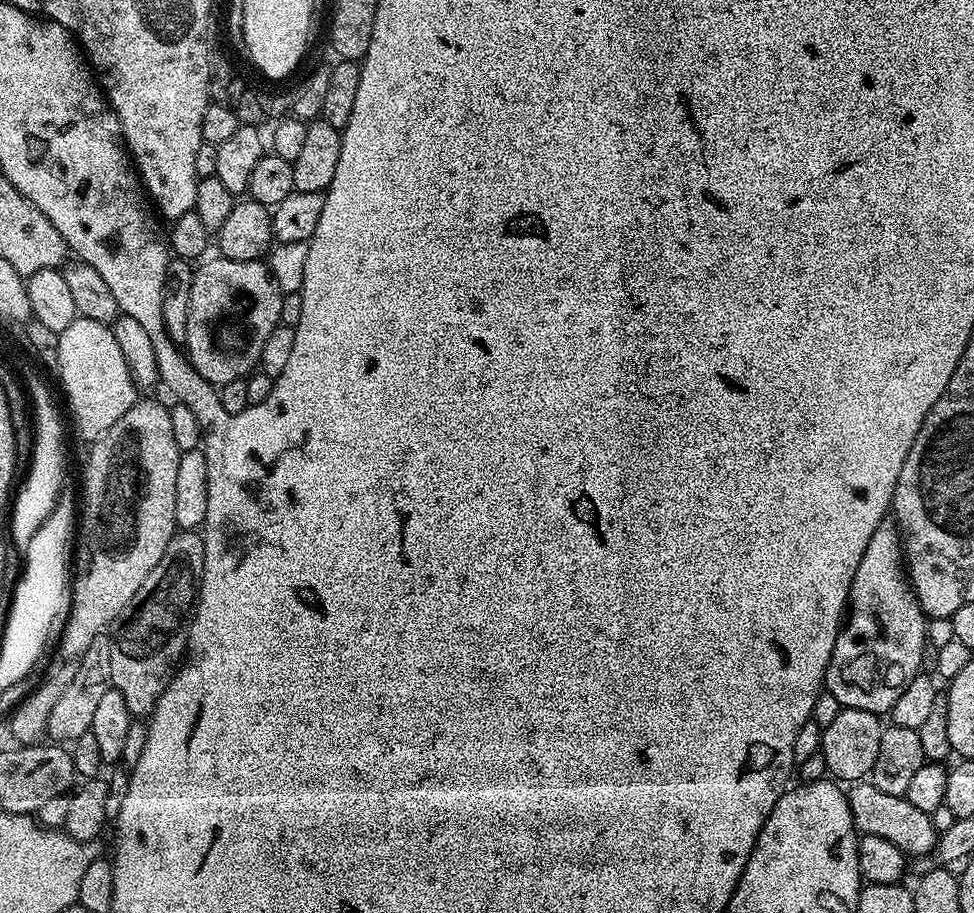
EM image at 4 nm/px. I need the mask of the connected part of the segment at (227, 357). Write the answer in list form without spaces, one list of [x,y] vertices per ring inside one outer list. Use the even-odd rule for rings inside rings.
[[[205,259],[192,274],[186,355],[202,378],[219,386],[245,379],[259,365],[266,338],[280,324],[284,296],[267,263],[215,259]]]

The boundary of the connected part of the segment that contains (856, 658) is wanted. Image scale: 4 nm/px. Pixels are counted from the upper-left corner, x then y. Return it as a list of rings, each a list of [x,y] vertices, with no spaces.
[[[886,518],[878,526],[878,530],[874,530],[874,535],[866,546],[866,554],[862,554],[862,562],[858,562],[858,570],[854,574],[854,582],[848,595],[846,619],[834,642],[828,673],[824,675],[826,691],[834,694],[834,698],[838,698],[838,702],[845,708],[857,708],[877,714],[891,713],[902,690],[906,690],[909,682],[921,671],[924,648],[926,649],[926,617],[920,609],[912,582],[908,579],[904,541],[900,539],[895,519]]]

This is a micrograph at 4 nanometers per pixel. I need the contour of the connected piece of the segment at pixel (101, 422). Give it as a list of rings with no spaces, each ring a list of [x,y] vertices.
[[[77,316],[70,326],[66,326],[66,330],[59,332],[57,340],[60,341],[56,344],[56,364],[60,367],[60,384],[64,387],[72,420],[88,442],[95,442],[138,399],[138,389],[132,380],[130,366],[111,327],[102,322]]]

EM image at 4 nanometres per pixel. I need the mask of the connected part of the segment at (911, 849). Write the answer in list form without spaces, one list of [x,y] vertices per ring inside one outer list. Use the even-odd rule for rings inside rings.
[[[856,782],[847,789],[850,814],[856,823],[857,833],[873,836],[874,838],[886,838],[886,842],[894,842],[905,854],[905,857],[929,856],[936,850],[938,831],[934,826],[931,815],[918,806],[914,806],[905,796],[894,794],[882,794],[870,782]]]

